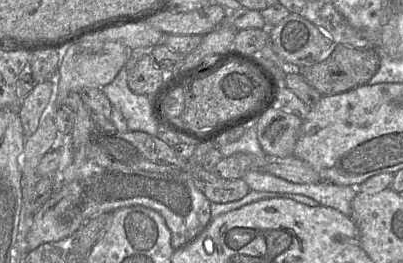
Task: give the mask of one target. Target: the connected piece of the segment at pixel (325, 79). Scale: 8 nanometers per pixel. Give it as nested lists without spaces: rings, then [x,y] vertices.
[[[335,44],[319,62],[296,69],[322,95],[334,95],[367,84],[379,67],[379,55],[374,48],[356,48]]]

